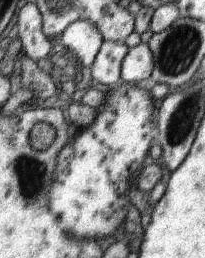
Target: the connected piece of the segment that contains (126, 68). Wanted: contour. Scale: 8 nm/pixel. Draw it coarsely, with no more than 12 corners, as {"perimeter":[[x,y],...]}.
{"perimeter":[[150,44],[131,48],[123,61],[125,83],[151,84],[155,57]]}

